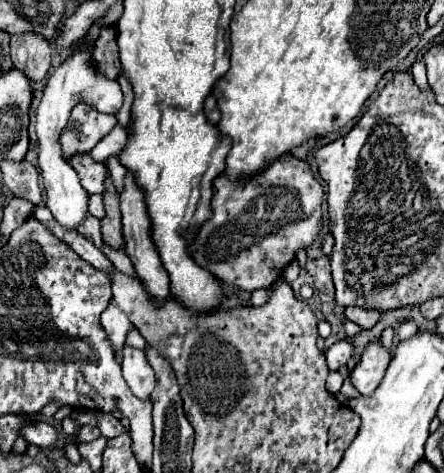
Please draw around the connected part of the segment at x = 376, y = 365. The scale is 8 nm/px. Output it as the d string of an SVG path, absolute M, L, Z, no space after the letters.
M381 339L369 341L361 355L361 361L355 365L355 369L349 375L353 387L361 395L373 395L373 391L379 387L385 375L389 361L391 361L391 351L383 347Z

